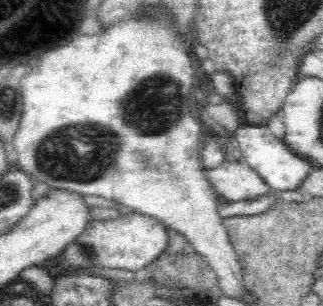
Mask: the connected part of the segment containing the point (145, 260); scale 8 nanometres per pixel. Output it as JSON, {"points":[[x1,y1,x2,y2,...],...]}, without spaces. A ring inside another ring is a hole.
{"points":[[129,213,105,221,93,220,86,225,86,228,77,236,73,242,62,251,66,265,73,267,99,267,99,269,127,269,142,273,145,265,149,265,165,249,167,244,166,225,149,215,139,215,139,213]]}

